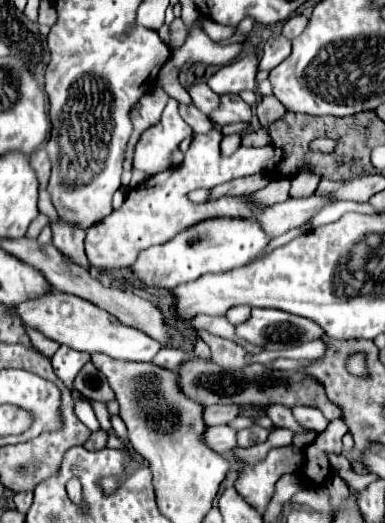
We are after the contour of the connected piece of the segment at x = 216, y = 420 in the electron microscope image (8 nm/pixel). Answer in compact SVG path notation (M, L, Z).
M225 404L225 406L207 406L203 410L203 422L205 426L217 426L233 420L239 414L239 406L235 404Z

